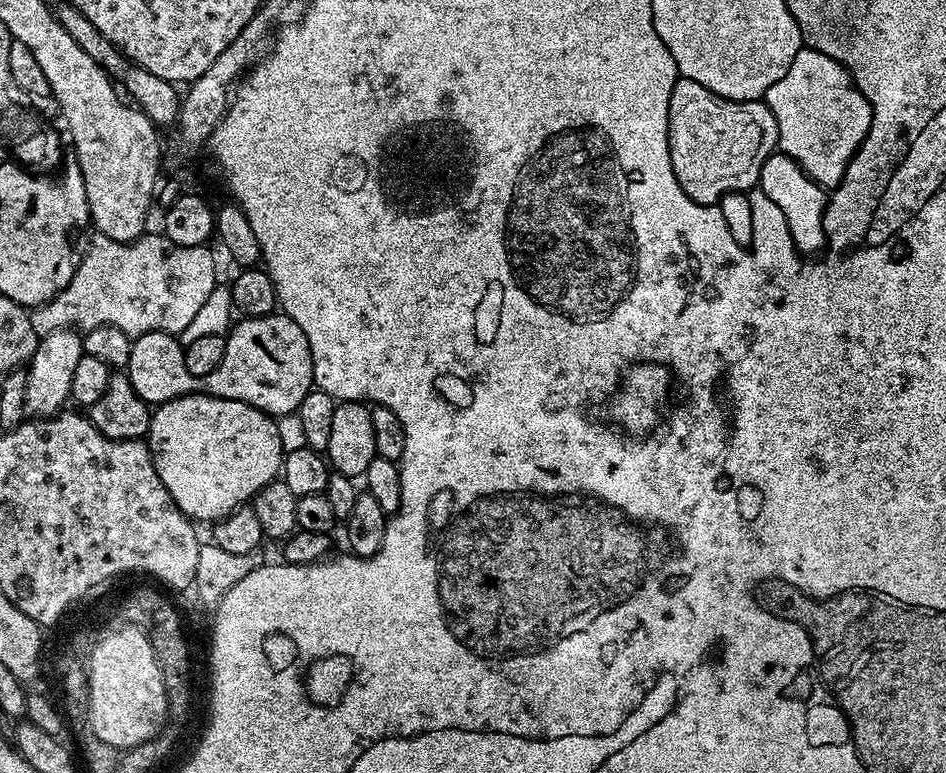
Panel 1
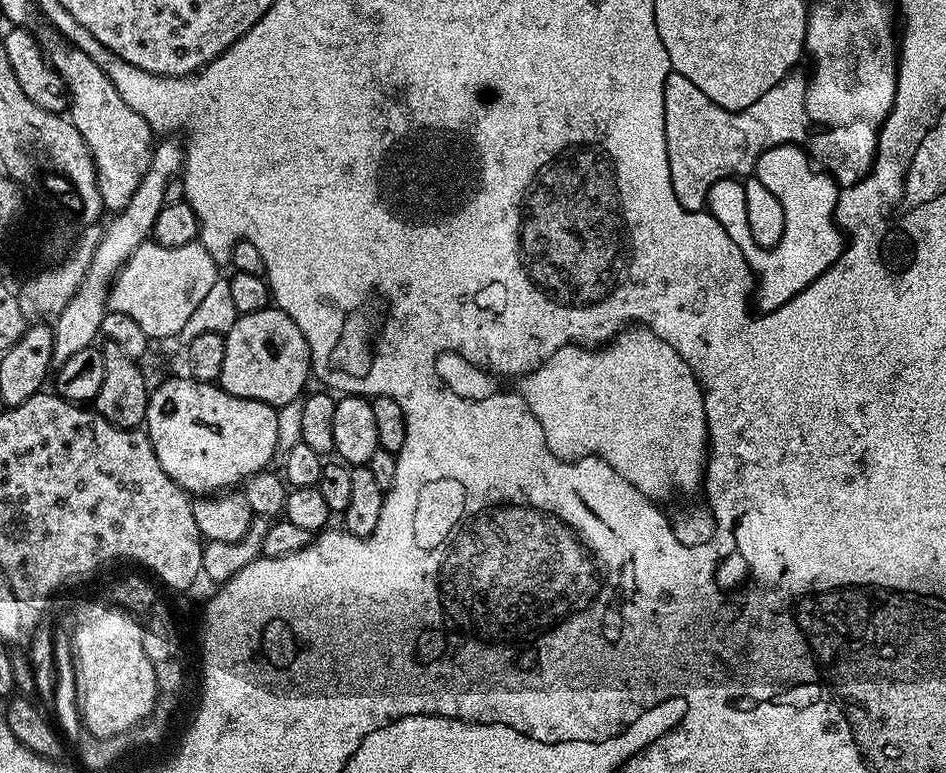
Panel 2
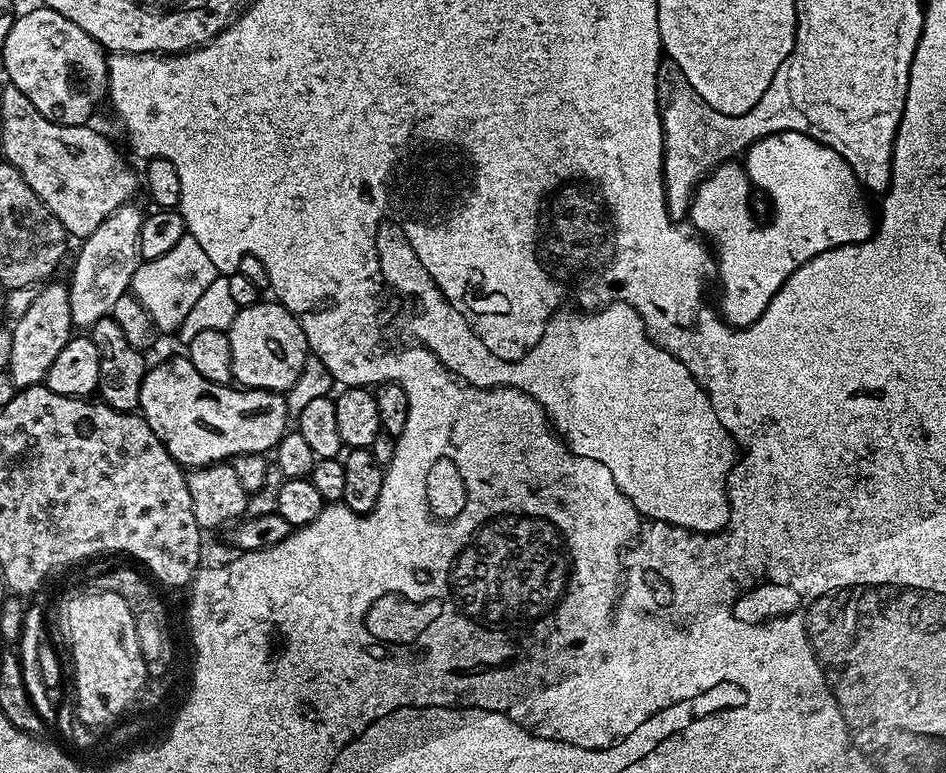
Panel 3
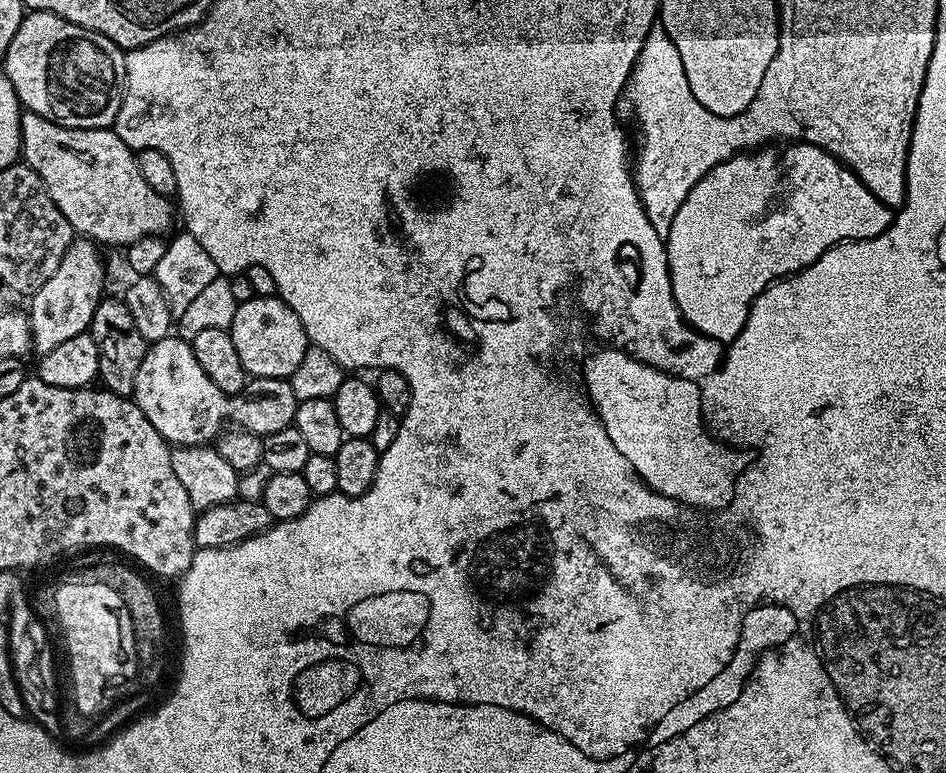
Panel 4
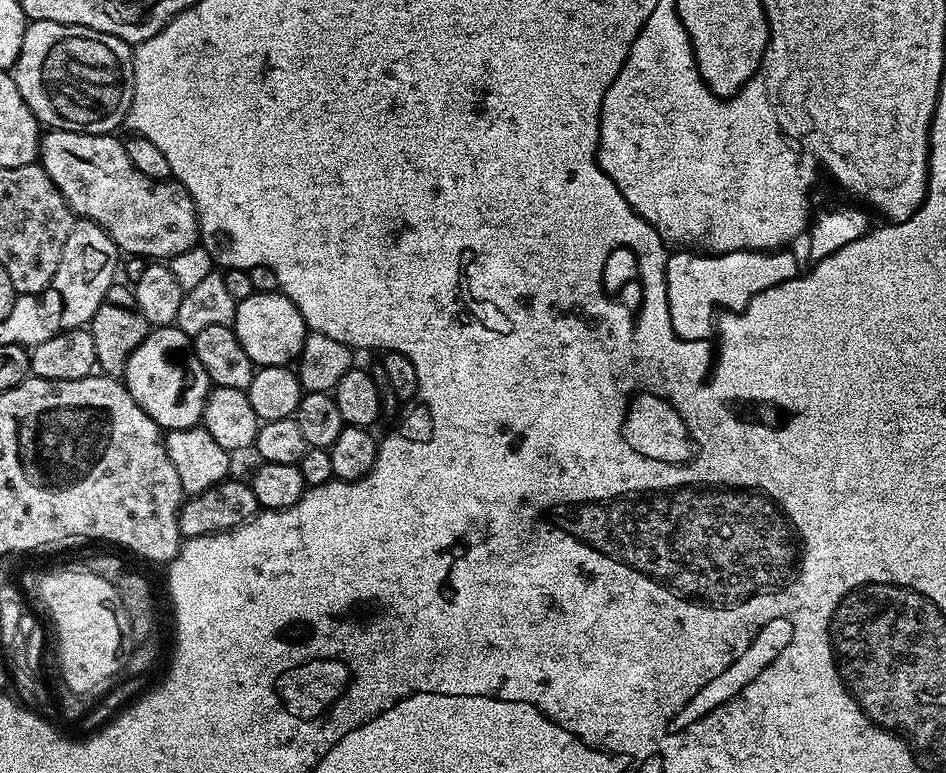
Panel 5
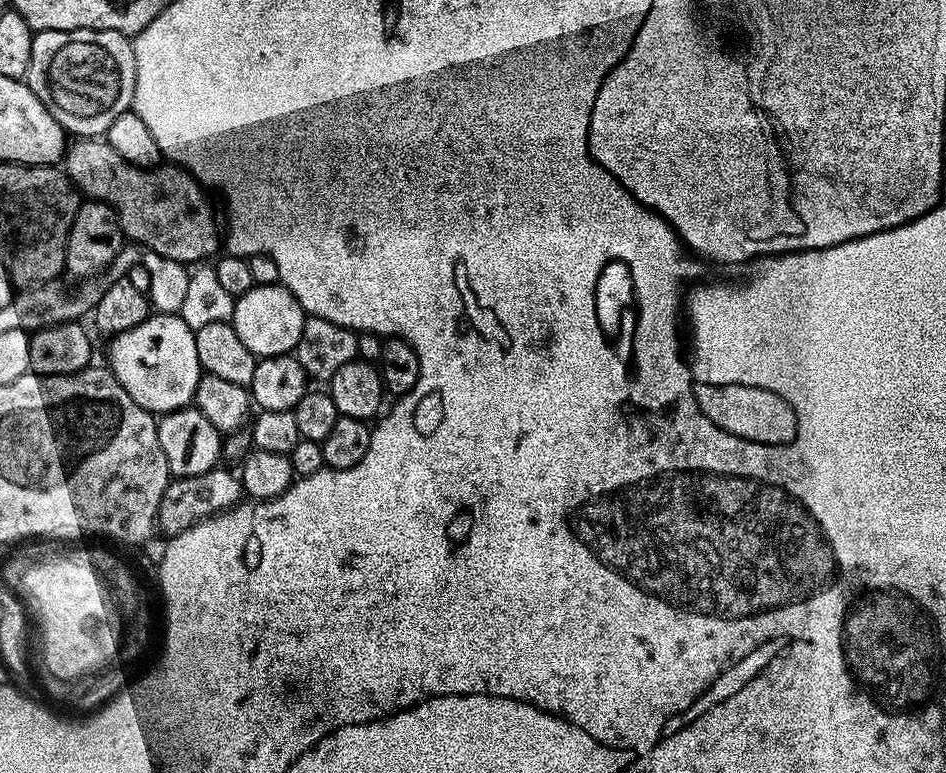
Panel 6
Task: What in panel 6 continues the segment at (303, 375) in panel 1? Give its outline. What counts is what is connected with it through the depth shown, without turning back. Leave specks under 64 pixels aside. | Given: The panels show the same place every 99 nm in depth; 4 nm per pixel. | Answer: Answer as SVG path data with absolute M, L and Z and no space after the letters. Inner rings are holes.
M281 283L270 286L257 284L246 294L235 297L235 308L230 323L238 338L246 342L248 349L256 357L263 358L289 355L302 338L305 319L305 305L294 298L291 288L286 288Z

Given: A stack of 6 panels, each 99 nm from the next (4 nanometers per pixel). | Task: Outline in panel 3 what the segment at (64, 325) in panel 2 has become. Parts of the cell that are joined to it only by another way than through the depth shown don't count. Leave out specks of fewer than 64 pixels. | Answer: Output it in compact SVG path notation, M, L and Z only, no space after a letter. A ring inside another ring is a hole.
M136 202L126 203L114 210L94 234L79 241L80 249L72 264L72 280L67 281L73 329L91 330L99 320L112 315L118 298L129 295L136 267L141 263L138 234L144 217Z

